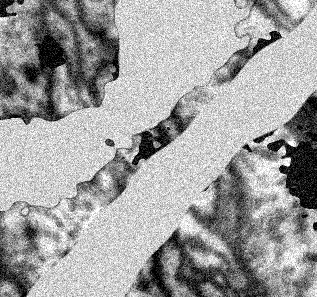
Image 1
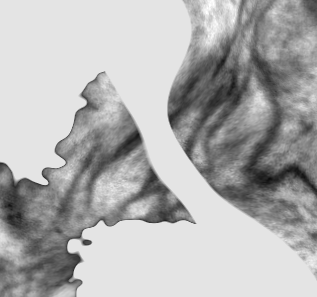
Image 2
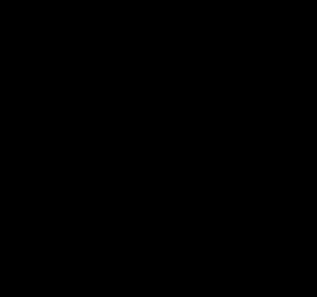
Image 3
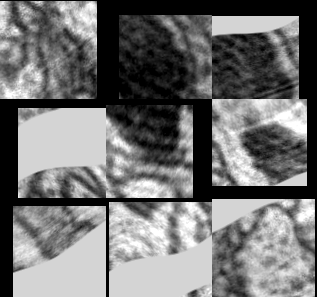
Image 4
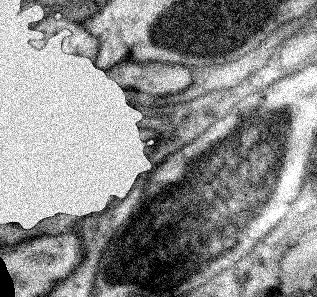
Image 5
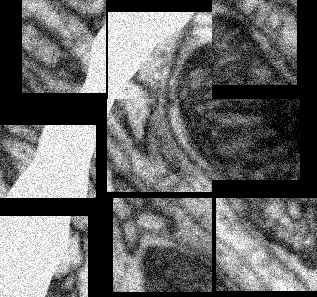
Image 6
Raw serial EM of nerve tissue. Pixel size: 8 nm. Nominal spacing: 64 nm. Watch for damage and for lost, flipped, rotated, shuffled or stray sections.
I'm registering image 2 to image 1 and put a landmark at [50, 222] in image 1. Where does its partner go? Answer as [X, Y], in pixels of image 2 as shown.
[291, 227]

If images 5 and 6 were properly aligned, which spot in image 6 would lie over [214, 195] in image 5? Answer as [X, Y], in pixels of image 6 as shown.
[218, 117]

